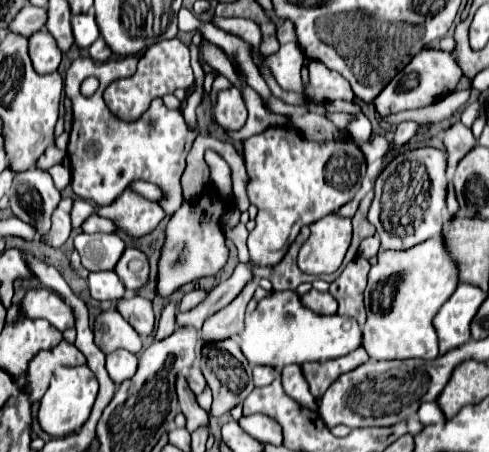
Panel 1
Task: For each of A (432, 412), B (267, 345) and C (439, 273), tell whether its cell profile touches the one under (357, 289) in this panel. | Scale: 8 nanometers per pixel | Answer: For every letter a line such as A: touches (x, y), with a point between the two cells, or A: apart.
A: apart
B: touches (350, 317)
C: touches (363, 296)

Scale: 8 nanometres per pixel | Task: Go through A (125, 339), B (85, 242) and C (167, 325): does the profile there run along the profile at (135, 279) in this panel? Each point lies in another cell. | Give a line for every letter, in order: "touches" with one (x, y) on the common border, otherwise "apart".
A: apart
B: touches (119, 258)
C: apart

